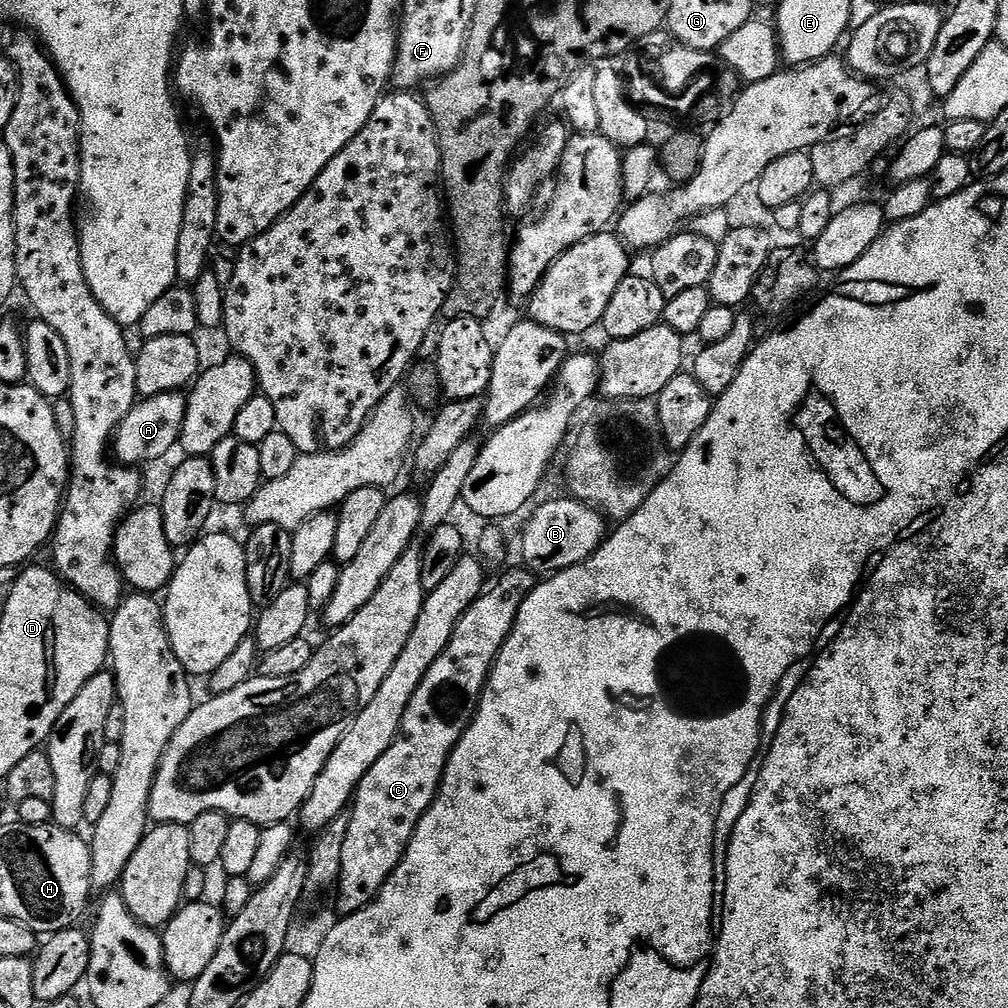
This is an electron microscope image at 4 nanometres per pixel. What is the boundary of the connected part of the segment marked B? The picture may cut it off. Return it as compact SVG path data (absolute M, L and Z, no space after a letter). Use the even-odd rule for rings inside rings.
M565 496L540 505L527 522L522 534L525 565L537 575L555 575L562 569L583 564L604 543L608 529L605 517L579 500Z

